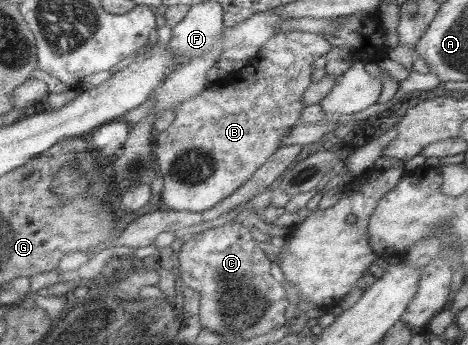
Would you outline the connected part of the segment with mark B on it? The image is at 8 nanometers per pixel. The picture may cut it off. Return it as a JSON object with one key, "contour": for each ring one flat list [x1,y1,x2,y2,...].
{"contour":[[286,31,273,34,258,47,253,83,247,87,235,87,237,91,225,93,225,87,215,87,217,81,205,87,199,95,183,101,175,108,172,123,154,138,158,172,162,175,160,191,162,207,172,211,198,213,211,209,243,185,259,169,265,160,281,147,281,137,299,124,305,106,301,99,305,89,312,83,312,62,321,55,330,55,331,47,319,33]]}

